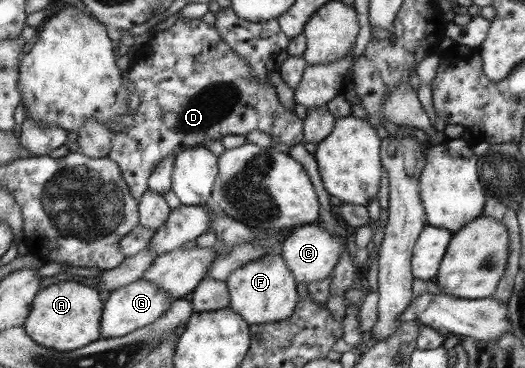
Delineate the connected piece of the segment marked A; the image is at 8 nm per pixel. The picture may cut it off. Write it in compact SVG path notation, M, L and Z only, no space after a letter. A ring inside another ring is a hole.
M74 280L51 284L38 291L31 313L23 326L39 345L46 346L47 349L68 352L85 348L102 338L104 305L99 298L99 291L91 286Z

